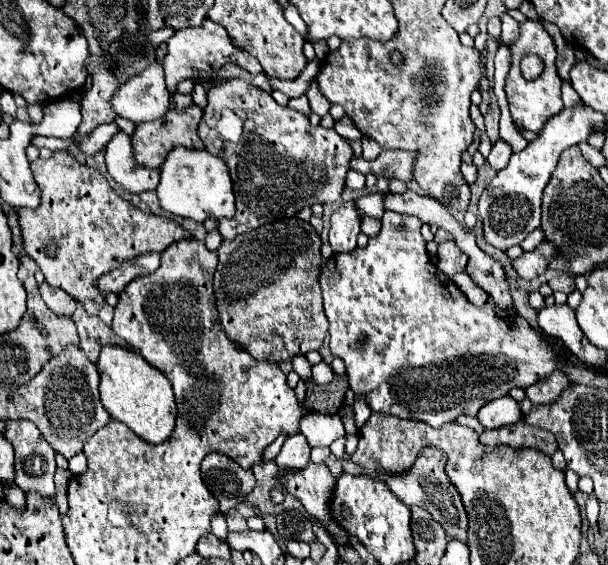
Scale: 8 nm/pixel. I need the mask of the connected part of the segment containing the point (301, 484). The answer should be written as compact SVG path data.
M308 464L304 470L280 474L284 488L294 494L308 514L324 524L330 536L340 544L348 546L350 536L330 516L330 496L334 490L334 478L324 464Z

